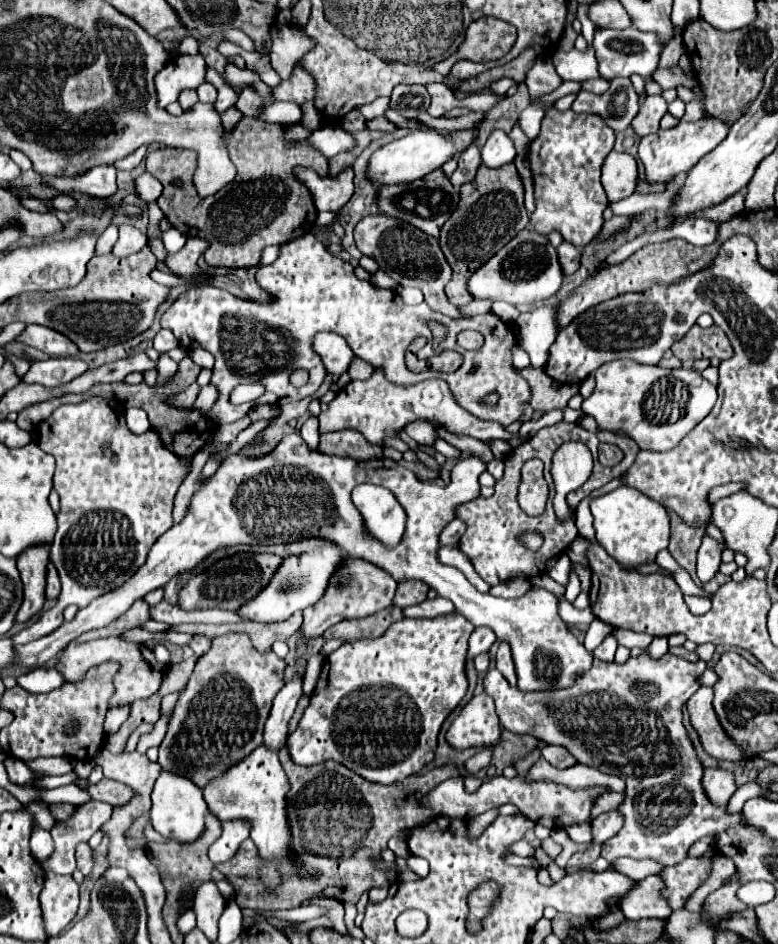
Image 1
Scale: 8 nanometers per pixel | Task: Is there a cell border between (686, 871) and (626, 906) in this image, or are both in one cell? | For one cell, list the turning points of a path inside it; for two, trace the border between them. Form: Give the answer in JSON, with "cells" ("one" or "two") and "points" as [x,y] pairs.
{"cells":"two","points":[[658,875],[664,884],[664,888],[660,891],[661,896],[671,907],[672,913]]}

